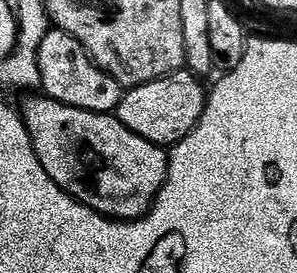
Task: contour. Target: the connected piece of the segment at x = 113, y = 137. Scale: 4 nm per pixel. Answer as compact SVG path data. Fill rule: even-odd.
M44 94L26 96L29 97L26 98L25 105L20 105L19 111L29 131L33 149L43 170L51 174L53 181L63 191L91 210L122 222L139 220L152 208L153 201L157 199L159 190L169 176L169 152L162 145L147 142L147 138L139 138L139 134L127 130L127 126L123 126L116 115L79 110Z

